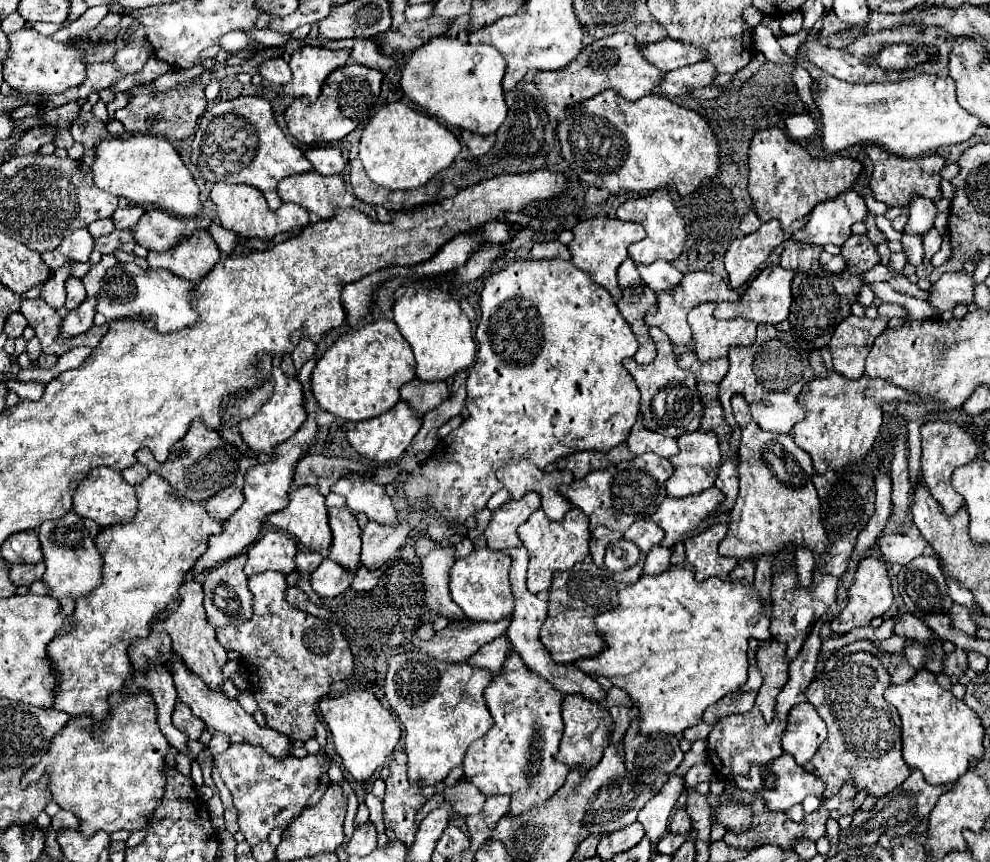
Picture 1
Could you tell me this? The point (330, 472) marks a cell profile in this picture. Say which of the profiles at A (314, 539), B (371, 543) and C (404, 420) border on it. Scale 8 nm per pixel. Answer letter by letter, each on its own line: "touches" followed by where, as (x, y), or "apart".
A: touches (310, 484)
B: apart
C: touches (370, 461)

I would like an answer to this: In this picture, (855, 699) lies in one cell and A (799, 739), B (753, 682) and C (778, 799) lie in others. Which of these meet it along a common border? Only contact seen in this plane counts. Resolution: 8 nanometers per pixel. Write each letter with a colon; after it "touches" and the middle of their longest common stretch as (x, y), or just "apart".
A: touches (825, 726)
B: apart
C: touches (818, 777)

